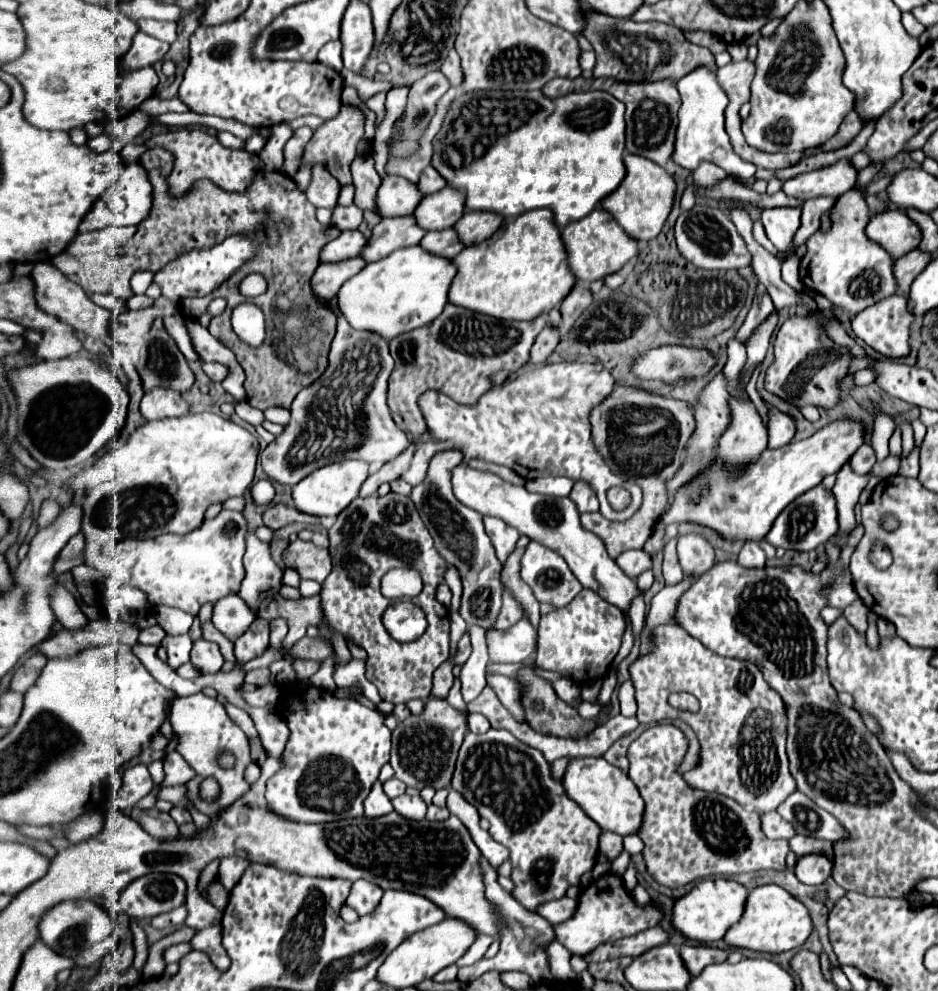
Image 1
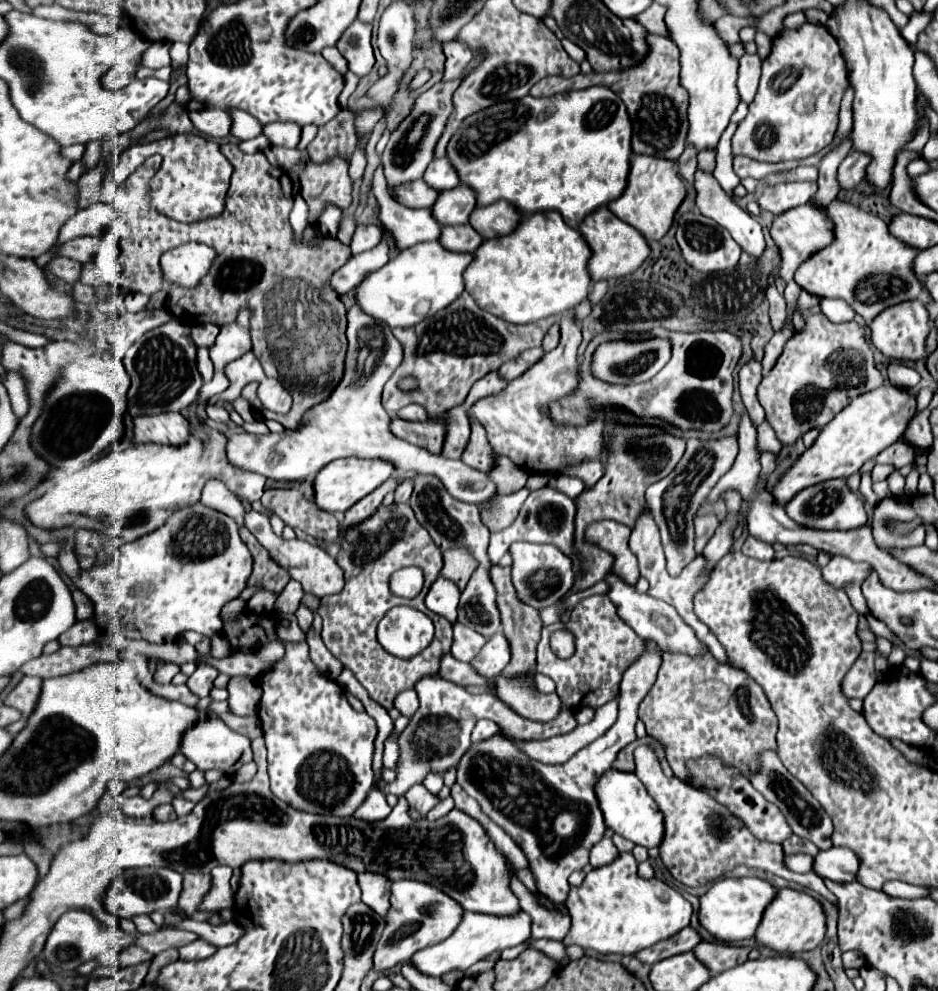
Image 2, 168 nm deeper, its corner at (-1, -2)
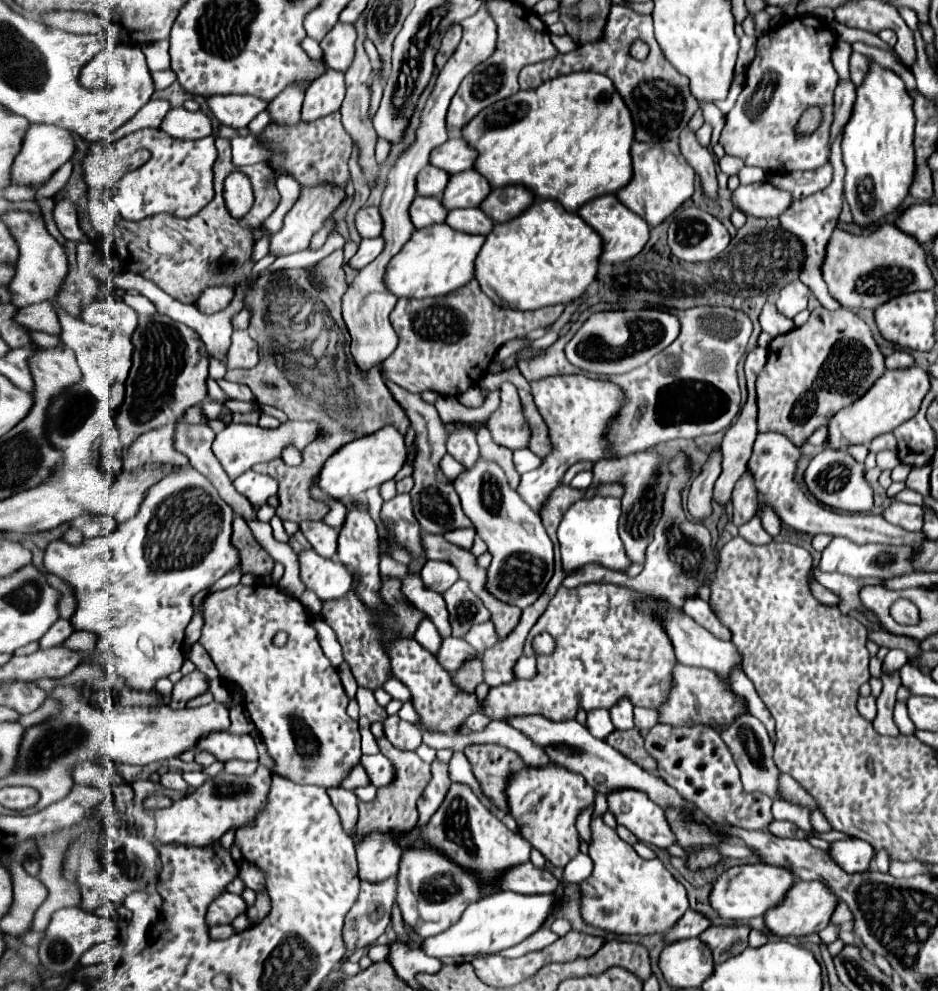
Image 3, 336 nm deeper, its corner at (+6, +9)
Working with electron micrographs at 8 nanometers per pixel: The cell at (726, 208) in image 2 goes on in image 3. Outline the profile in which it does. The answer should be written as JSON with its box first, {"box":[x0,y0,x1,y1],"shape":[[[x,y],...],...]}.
{"box":[680,129,718,199],"shape":[[[684,129],[680,133],[680,149],[686,161],[692,165],[692,169],[700,175],[702,179],[702,189],[708,197],[716,199],[718,193],[718,183],[716,183],[716,163],[714,163],[714,153],[708,147],[702,147],[696,139],[696,133],[692,129]]]}

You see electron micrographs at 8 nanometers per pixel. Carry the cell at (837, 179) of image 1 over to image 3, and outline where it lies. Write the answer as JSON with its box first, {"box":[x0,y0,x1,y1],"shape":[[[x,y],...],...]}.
{"box":[730,183,792,219],"shape":[[[760,183],[760,185],[740,185],[732,193],[730,201],[744,215],[772,219],[780,217],[790,207],[792,197],[790,193],[780,191],[770,183]]]}

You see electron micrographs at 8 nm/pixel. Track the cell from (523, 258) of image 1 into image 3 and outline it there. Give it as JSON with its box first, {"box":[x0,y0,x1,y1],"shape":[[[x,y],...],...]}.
{"box":[476,199,602,309],"shape":[[[536,199],[522,215],[506,221],[496,223],[492,233],[486,237],[484,247],[476,259],[476,279],[482,291],[500,305],[508,305],[514,309],[538,309],[556,303],[572,303],[582,297],[588,285],[596,279],[598,273],[598,259],[602,255],[602,237],[586,225],[578,213],[570,213],[558,205],[558,201],[550,199]]]}

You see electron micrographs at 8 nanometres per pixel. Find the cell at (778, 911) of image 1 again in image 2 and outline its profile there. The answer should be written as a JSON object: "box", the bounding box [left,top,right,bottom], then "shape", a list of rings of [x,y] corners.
{"box":[755,888,825,954],"shape":[[[791,888],[777,890],[777,900],[773,900],[769,908],[765,908],[765,916],[761,918],[761,924],[755,932],[755,940],[761,946],[767,946],[775,952],[785,952],[785,954],[813,950],[815,946],[821,944],[823,936],[825,936],[825,914],[821,904],[813,896]]]}

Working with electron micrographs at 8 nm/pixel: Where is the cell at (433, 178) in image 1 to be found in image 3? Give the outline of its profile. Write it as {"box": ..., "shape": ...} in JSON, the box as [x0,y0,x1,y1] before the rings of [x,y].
{"box":[430,137,478,175],"shape":[[[450,137],[446,143],[436,147],[430,155],[430,163],[450,175],[472,169],[476,159],[478,159],[478,151],[470,147],[462,137]]]}

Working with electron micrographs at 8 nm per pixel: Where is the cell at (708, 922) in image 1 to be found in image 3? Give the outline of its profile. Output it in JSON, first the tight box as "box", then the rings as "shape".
{"box":[710,863,796,919],"shape":[[[752,863],[726,869],[714,883],[710,903],[724,919],[752,919],[764,915],[768,909],[778,907],[784,901],[788,889],[796,883],[796,877],[786,867]]]}

